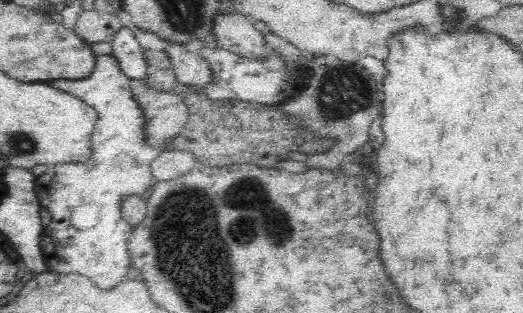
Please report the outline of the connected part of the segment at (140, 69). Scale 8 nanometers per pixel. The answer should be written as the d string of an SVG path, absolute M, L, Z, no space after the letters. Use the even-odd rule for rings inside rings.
M124 27L113 39L112 58L118 61L120 71L129 79L143 80L146 78L147 68L143 48L131 28Z

